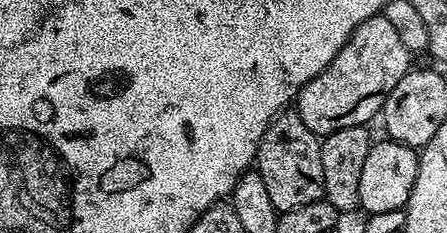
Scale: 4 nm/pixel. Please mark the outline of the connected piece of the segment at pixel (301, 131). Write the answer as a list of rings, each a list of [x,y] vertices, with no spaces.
[[[283,111],[271,121],[268,131],[264,131],[264,139],[258,148],[256,172],[262,177],[268,189],[272,205],[279,214],[292,211],[296,207],[308,207],[308,203],[316,203],[325,198],[324,167],[320,163],[322,143],[319,134],[308,131],[304,127],[304,119],[300,119],[297,111]]]

